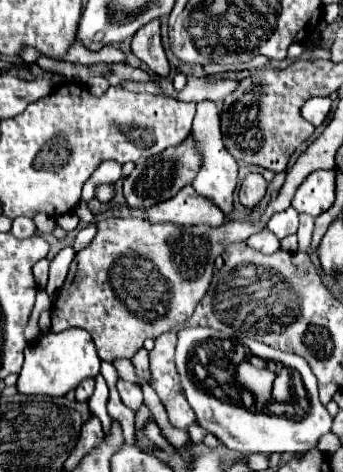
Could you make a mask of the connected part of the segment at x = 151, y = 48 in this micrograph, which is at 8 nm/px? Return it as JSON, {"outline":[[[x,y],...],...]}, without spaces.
{"outline":[[[153,19],[147,25],[143,25],[143,29],[139,29],[137,35],[133,35],[131,51],[137,59],[141,59],[147,65],[151,73],[165,79],[169,75],[169,63],[161,45],[159,23],[159,19]]]}

